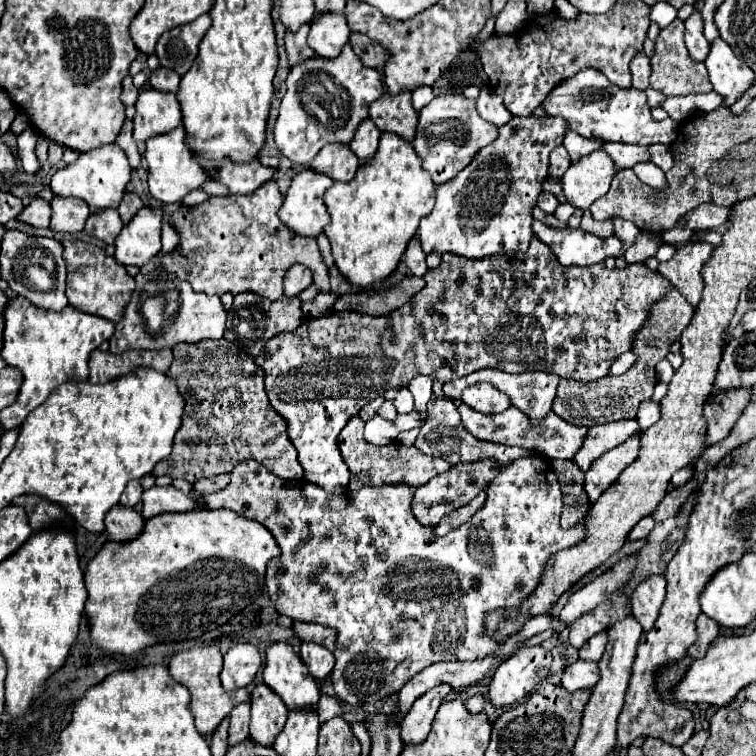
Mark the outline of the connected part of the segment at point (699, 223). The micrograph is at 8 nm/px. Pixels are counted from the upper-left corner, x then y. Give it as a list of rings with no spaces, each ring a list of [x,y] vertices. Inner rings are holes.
[[[703,203],[701,207],[689,211],[689,215],[681,217],[677,221],[677,227],[685,227],[685,229],[703,229],[703,231],[709,231],[709,229],[715,229],[723,223],[727,223],[731,215],[731,209],[729,207],[717,207],[713,203]]]

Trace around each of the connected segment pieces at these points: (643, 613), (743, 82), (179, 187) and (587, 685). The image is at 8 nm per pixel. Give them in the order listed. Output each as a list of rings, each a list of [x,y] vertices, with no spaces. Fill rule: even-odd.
[[[653,575],[647,581],[639,583],[631,595],[631,615],[639,621],[643,631],[649,631],[659,615],[665,599],[665,585],[665,577]]]
[[[721,37],[711,45],[705,67],[709,71],[713,91],[723,97],[723,107],[731,107],[755,81],[755,73],[739,57],[735,57]]]
[[[179,127],[177,131],[171,131],[169,135],[157,135],[149,139],[145,159],[149,165],[147,169],[149,171],[149,179],[147,179],[149,191],[161,203],[181,203],[189,191],[199,189],[203,181],[207,181],[205,169],[199,163],[195,163],[193,153],[187,149],[183,127]]]
[[[583,659],[569,663],[561,675],[561,685],[567,691],[591,689],[597,681],[599,681],[599,665],[593,661],[583,661]]]

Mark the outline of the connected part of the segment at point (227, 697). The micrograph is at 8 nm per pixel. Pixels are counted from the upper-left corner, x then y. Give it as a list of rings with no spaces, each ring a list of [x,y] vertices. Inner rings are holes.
[[[215,645],[209,647],[193,647],[189,651],[177,653],[171,663],[169,663],[169,671],[173,675],[173,679],[177,679],[179,683],[183,683],[189,691],[191,691],[191,711],[195,715],[195,727],[201,735],[213,733],[217,729],[217,725],[231,713],[231,709],[239,703],[247,703],[251,701],[251,693],[247,689],[241,691],[223,691],[221,687],[221,653]]]

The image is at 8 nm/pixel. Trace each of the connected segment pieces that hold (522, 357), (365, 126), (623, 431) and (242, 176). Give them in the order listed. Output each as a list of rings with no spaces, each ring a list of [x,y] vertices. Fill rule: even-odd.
[[[537,237],[533,239],[529,251],[525,255],[509,255],[509,259],[457,259],[457,255],[443,255],[443,261],[437,269],[429,269],[425,273],[425,289],[419,291],[409,303],[405,303],[401,309],[397,309],[395,313],[387,315],[387,317],[369,317],[369,315],[359,315],[359,313],[337,313],[331,311],[325,317],[319,319],[305,319],[301,323],[301,327],[297,327],[297,331],[291,333],[281,333],[275,335],[273,339],[267,341],[265,351],[255,359],[255,363],[265,371],[265,391],[269,397],[271,407],[285,419],[287,423],[287,437],[289,441],[295,445],[297,449],[297,459],[305,471],[303,479],[309,483],[319,485],[321,489],[329,491],[329,493],[337,493],[337,491],[345,491],[349,485],[349,469],[343,465],[341,453],[337,451],[337,435],[341,433],[341,427],[347,425],[347,421],[355,415],[359,415],[361,407],[367,405],[369,401],[383,397],[385,391],[389,389],[401,389],[407,387],[409,381],[413,379],[413,375],[429,375],[435,381],[447,383],[453,379],[459,379],[463,375],[469,375],[473,371],[485,369],[485,367],[495,367],[501,369],[505,373],[525,373],[525,371],[553,371],[559,377],[567,377],[567,379],[577,379],[577,381],[597,381],[601,377],[605,377],[609,373],[609,367],[613,365],[613,361],[629,351],[633,347],[633,339],[635,333],[639,329],[645,327],[649,315],[651,315],[651,307],[655,301],[663,299],[667,295],[667,291],[671,289],[671,283],[655,271],[649,271],[645,265],[627,265],[627,267],[615,267],[615,269],[607,269],[605,263],[597,263],[597,265],[589,265],[589,267],[569,267],[563,269],[557,263],[557,257],[549,251],[549,247],[545,247],[545,243],[541,243]],[[357,357],[369,357],[369,359],[381,359],[381,361],[355,361]]]
[[[365,119],[365,123],[361,123],[361,127],[357,129],[357,135],[353,137],[353,143],[349,145],[349,149],[357,155],[361,165],[367,163],[375,155],[379,137],[381,133],[377,131],[377,127],[373,127],[371,119]]]
[[[637,419],[595,425],[589,429],[589,439],[585,439],[585,447],[581,447],[581,451],[577,451],[573,461],[585,473],[585,471],[589,471],[591,463],[597,457],[601,457],[609,449],[621,445],[623,441],[627,441],[631,435],[637,435],[637,433],[641,433]]]
[[[225,159],[225,163],[219,167],[219,175],[215,181],[227,185],[231,193],[249,195],[257,191],[263,183],[275,179],[275,169],[261,165],[257,159],[251,163],[235,163]]]

